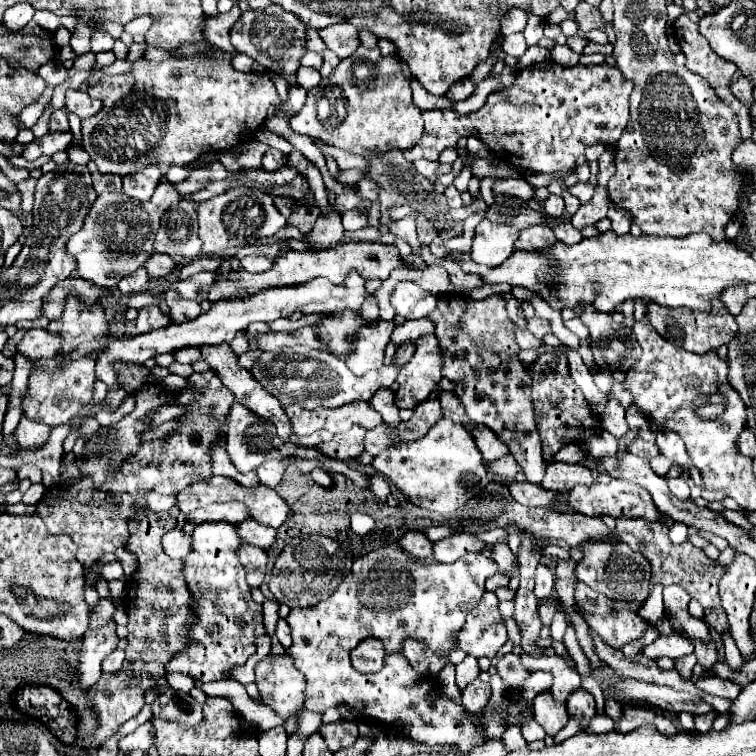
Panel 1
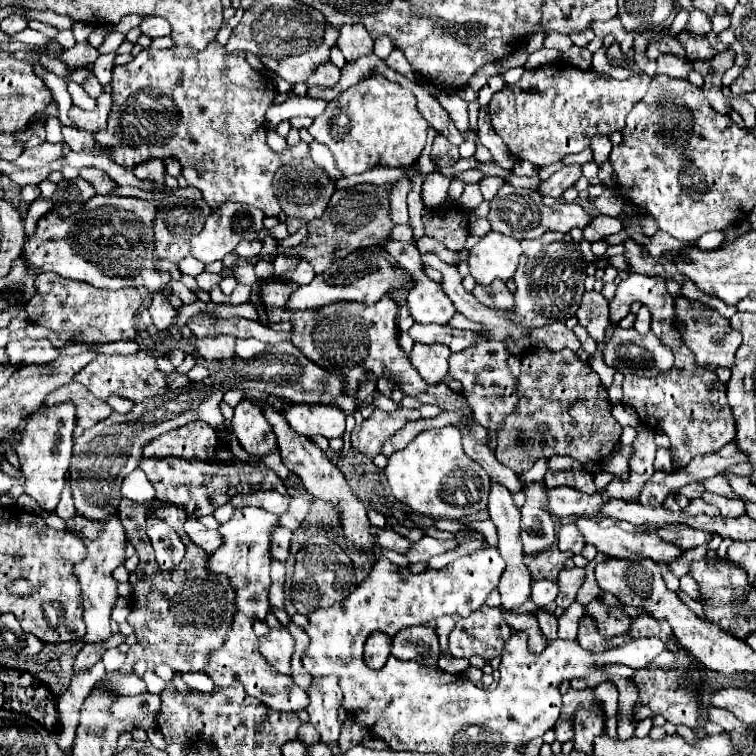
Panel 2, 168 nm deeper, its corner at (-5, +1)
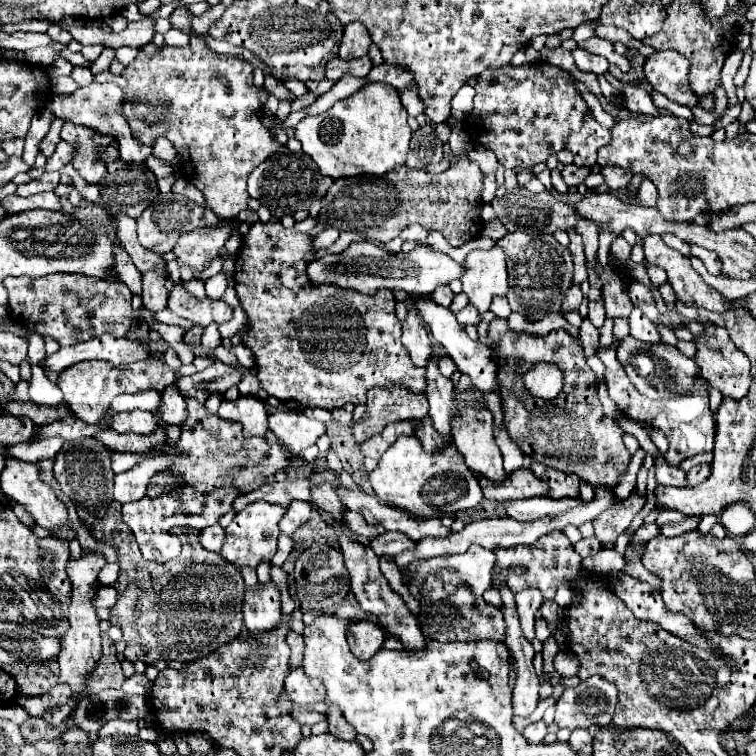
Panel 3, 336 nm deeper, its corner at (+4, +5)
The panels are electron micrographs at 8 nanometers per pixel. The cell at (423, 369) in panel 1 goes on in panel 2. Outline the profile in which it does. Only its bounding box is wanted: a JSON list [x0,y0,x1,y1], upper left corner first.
[409,344,451,384]

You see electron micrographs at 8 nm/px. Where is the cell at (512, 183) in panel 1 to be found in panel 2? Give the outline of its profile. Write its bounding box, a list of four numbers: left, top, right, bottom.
[535,166,581,198]

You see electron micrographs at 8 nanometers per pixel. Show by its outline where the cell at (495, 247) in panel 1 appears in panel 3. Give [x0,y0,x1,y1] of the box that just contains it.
[462,248,508,314]

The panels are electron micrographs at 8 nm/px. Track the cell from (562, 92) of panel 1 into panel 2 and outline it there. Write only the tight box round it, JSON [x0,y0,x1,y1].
[489,60,651,168]

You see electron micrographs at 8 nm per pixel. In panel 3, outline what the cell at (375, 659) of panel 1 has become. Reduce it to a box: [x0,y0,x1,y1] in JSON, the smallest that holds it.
[346,620,384,660]

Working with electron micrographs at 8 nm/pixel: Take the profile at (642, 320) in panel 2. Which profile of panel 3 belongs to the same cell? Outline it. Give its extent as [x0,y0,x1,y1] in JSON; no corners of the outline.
[630,308,662,344]

